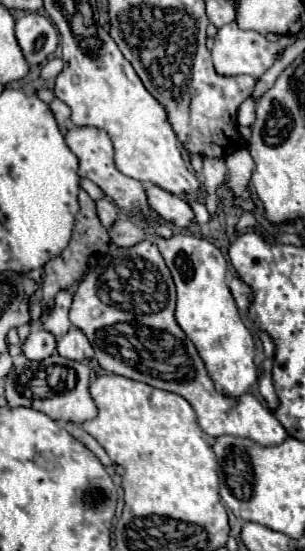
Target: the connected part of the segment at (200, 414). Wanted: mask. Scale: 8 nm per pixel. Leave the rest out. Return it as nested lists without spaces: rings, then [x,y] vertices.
[[[151,241],[135,247],[111,247],[91,271],[79,281],[73,295],[69,319],[93,345],[97,363],[115,375],[143,381],[151,387],[177,393],[189,401],[199,427],[219,437],[225,433],[249,437],[259,445],[277,445],[287,437],[283,425],[251,393],[243,399],[227,399],[213,387],[205,365],[175,321],[175,285],[171,273]]]

